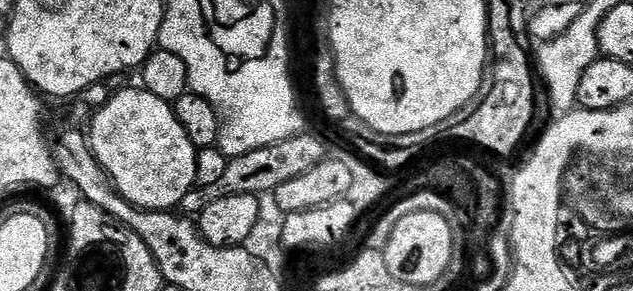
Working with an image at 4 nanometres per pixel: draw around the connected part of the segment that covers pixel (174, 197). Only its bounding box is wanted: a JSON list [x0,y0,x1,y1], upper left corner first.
[89,90,198,211]

